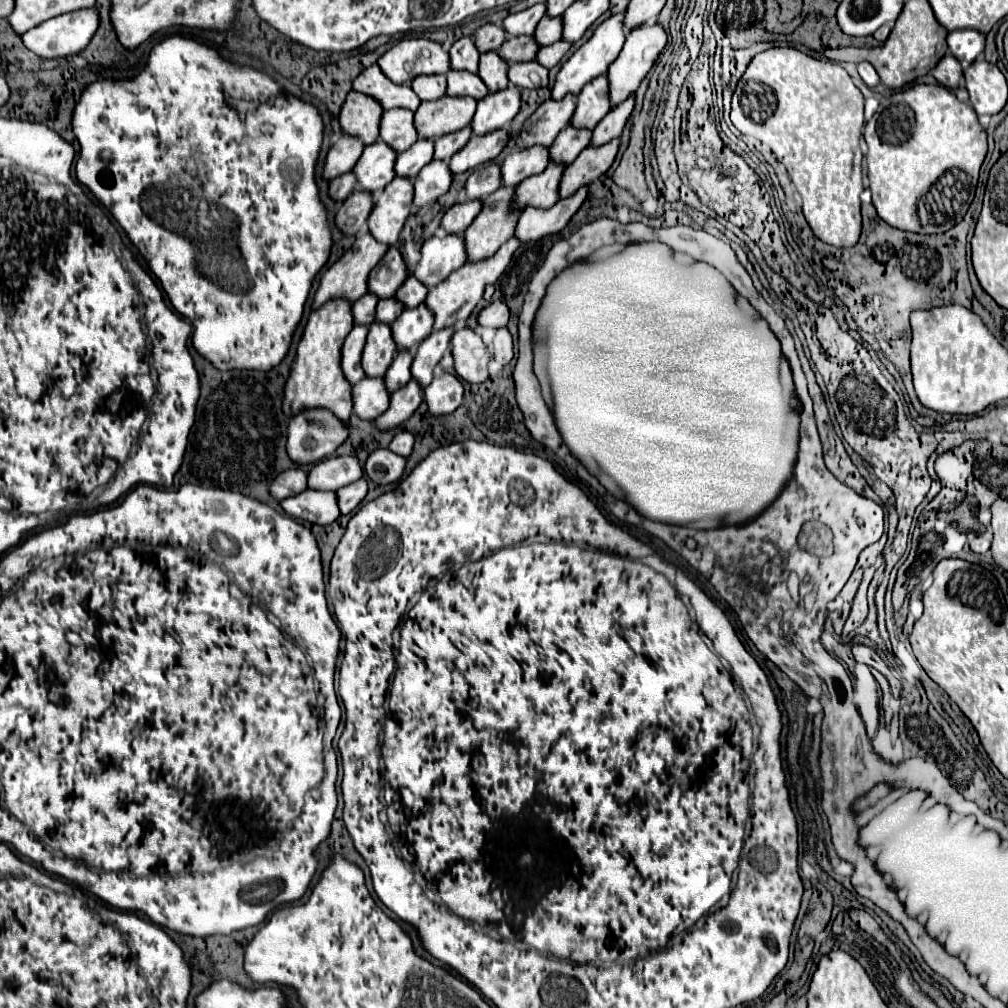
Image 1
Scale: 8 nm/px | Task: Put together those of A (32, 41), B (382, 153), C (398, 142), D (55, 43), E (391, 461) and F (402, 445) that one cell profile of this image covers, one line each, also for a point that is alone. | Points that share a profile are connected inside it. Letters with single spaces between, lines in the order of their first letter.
A D
B
C
E
F

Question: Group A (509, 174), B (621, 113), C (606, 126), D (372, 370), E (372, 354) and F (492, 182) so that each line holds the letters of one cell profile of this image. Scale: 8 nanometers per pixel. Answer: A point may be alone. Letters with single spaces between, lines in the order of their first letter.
A
B C
D E
F

